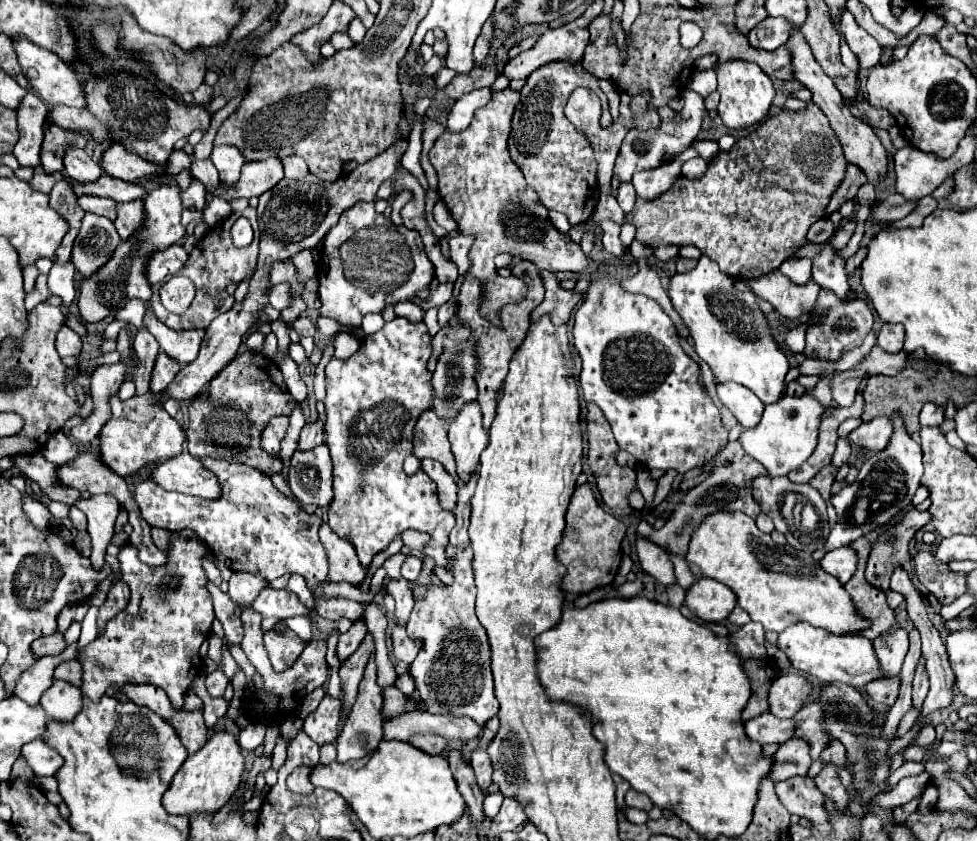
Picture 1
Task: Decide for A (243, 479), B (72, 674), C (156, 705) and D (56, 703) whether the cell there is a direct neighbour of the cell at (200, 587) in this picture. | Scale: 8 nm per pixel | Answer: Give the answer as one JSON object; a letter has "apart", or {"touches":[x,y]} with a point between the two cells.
{"A":{"touches":[190,529]},"B":{"touches":[82,670]},"C":{"touches":[152,685]},"D":{"touches":[82,693]}}

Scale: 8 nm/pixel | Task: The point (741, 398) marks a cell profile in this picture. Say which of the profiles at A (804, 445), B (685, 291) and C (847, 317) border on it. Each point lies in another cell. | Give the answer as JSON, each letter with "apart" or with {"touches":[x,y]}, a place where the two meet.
{"A":{"touches":[759,421]},"B":{"touches":[746,387]},"C":"apart"}

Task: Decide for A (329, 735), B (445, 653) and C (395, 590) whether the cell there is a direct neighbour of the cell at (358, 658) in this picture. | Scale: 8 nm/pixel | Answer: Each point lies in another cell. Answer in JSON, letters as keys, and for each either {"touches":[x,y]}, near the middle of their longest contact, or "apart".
{"A":{"touches":[342,710]},"B":"apart","C":"apart"}

